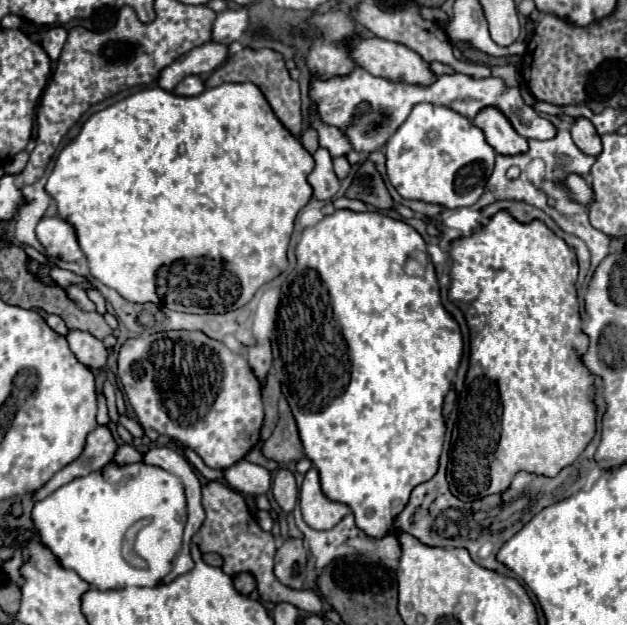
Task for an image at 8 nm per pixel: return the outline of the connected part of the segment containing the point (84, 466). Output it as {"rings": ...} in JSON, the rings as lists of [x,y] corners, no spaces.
{"rings":[[[97,426],[87,436],[87,444],[85,444],[83,454],[75,462],[71,462],[69,466],[59,470],[41,490],[37,490],[33,494],[33,500],[39,502],[41,498],[49,496],[51,492],[61,488],[63,484],[71,482],[73,478],[79,478],[83,474],[91,474],[91,472],[103,468],[107,462],[113,460],[115,452],[117,452],[117,442],[115,442],[115,438],[111,434],[111,428],[109,426]]]}

